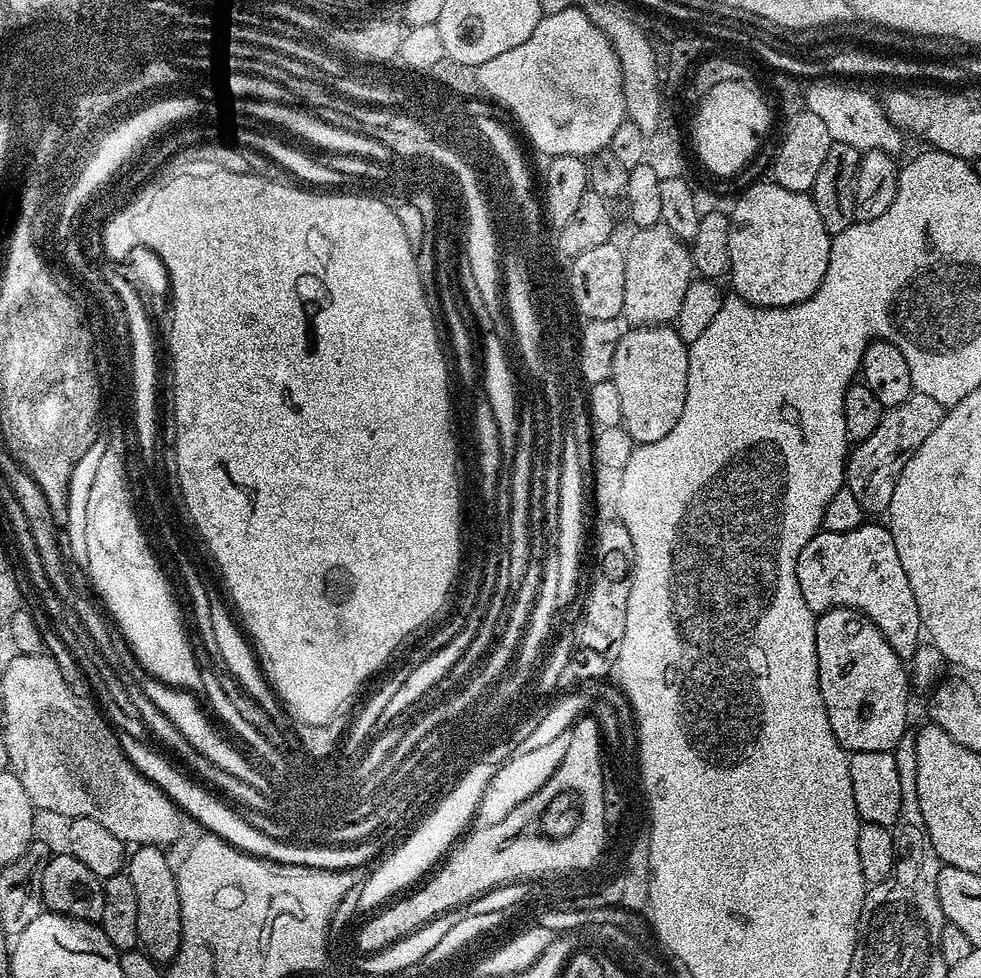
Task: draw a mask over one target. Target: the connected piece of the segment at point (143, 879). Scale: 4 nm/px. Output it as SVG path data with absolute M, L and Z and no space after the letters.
M154 844L137 847L136 852L127 857L126 875L134 882L134 894L138 894L138 938L143 951L157 962L171 962L180 949L182 914L180 895L176 885L173 865L168 865L164 857L165 849Z

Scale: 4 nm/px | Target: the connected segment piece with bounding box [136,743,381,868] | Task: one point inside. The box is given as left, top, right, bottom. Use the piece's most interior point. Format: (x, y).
(187, 796)

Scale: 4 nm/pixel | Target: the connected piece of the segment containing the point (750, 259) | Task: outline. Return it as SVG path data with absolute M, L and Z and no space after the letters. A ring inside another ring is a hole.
M757 182L749 184L735 197L734 203L731 205L730 219L730 281L732 280L732 288L737 292L739 299L746 304L753 304L759 308L788 308L791 304L802 302L806 298L810 298L814 294L814 290L818 290L818 286L823 282L826 274L826 266L830 262L830 246L832 245L832 237L829 236L826 226L822 226L822 217L818 214L818 206L814 206L811 195L807 192L795 192L794 190L786 190L786 186L778 186L775 182Z

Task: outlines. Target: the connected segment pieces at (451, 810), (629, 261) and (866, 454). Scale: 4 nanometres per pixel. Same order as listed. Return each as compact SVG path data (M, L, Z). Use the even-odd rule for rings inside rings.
M484 764L484 766L474 768L474 770L470 772L470 776L466 776L466 780L464 780L460 786L447 789L450 798L448 798L440 808L437 808L436 814L434 814L430 820L426 820L426 824L430 824L430 826L428 826L428 828L420 828L422 832L418 830L416 836L394 856L394 860L392 860L391 856L386 854L374 866L377 867L372 872L370 870L369 874L365 877L365 881L359 889L358 894L360 898L366 898L366 906L368 909L372 910L376 907L376 909L383 907L388 901L391 901L412 885L415 885L429 873L429 870L443 857L438 850L434 850L432 846L442 848L440 847L440 842L447 842L451 847L455 841L461 837L461 834L471 823L479 802L482 801L482 795L486 793L487 788L495 776L496 775L492 773L492 768L488 768L488 766ZM438 820L444 820L444 822L446 822L446 826L448 826L448 828L446 828L446 836L444 836L442 840L436 840L436 834L434 834L434 840L432 840L432 832L436 832L436 830L432 830L432 826L434 826Z
M664 223L652 227L635 229L628 244L624 246L626 258L625 293L623 294L623 310L621 317L631 327L662 326L675 321L679 314L680 304L686 295L688 286L694 280L695 268L692 264L692 255L689 247L677 239Z
M913 391L902 406L894 406L885 411L884 417L878 422L878 430L870 434L870 438L859 441L849 451L846 461L846 487L854 498L858 498L858 504L864 508L865 513L887 513L890 506L890 498L894 494L894 482L906 466L906 462L926 442L926 437L942 422L945 405L934 402L930 394L922 394Z

